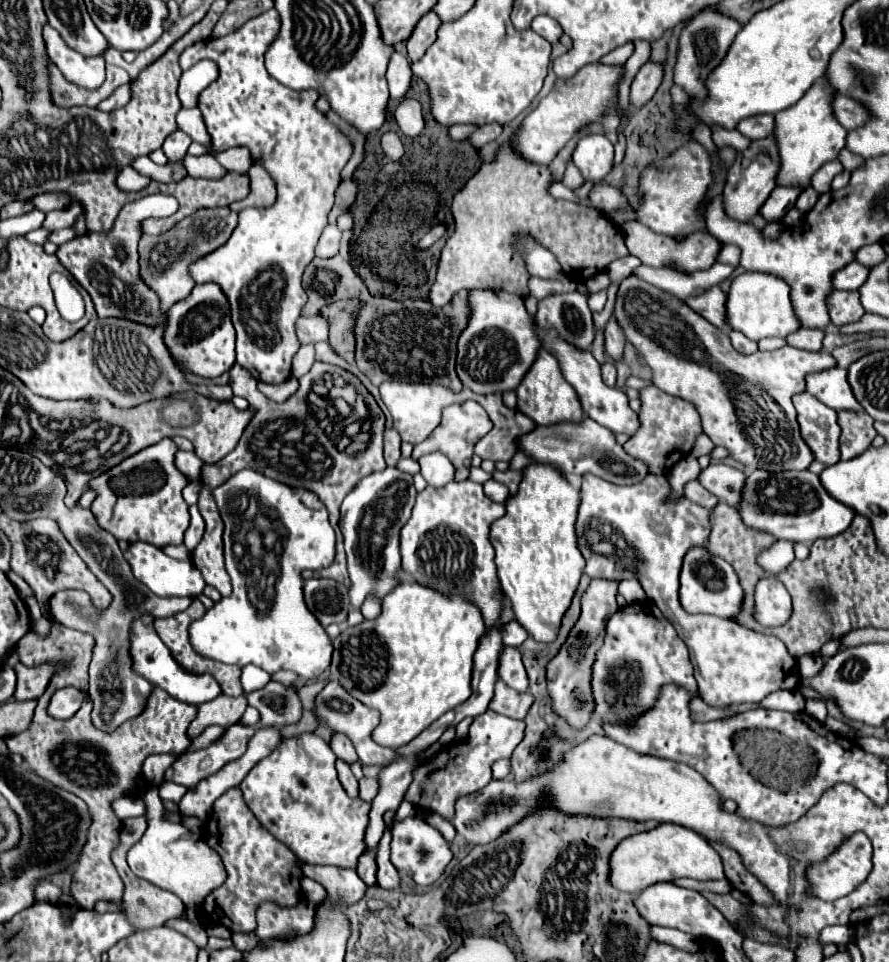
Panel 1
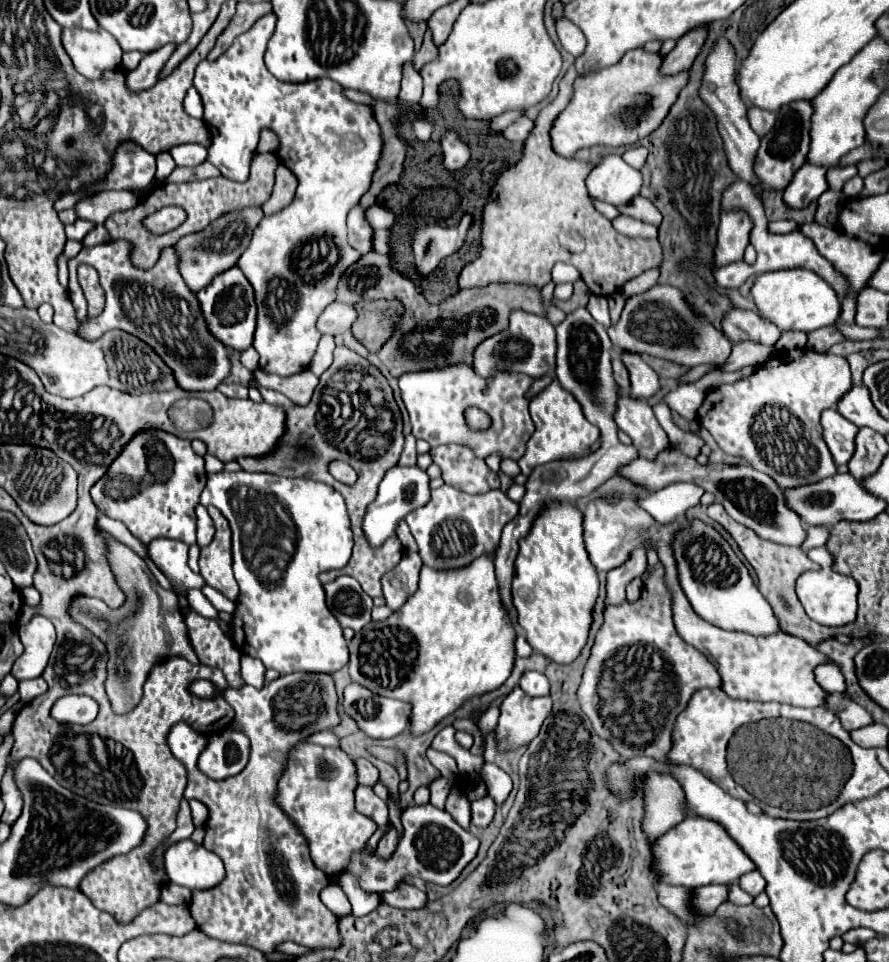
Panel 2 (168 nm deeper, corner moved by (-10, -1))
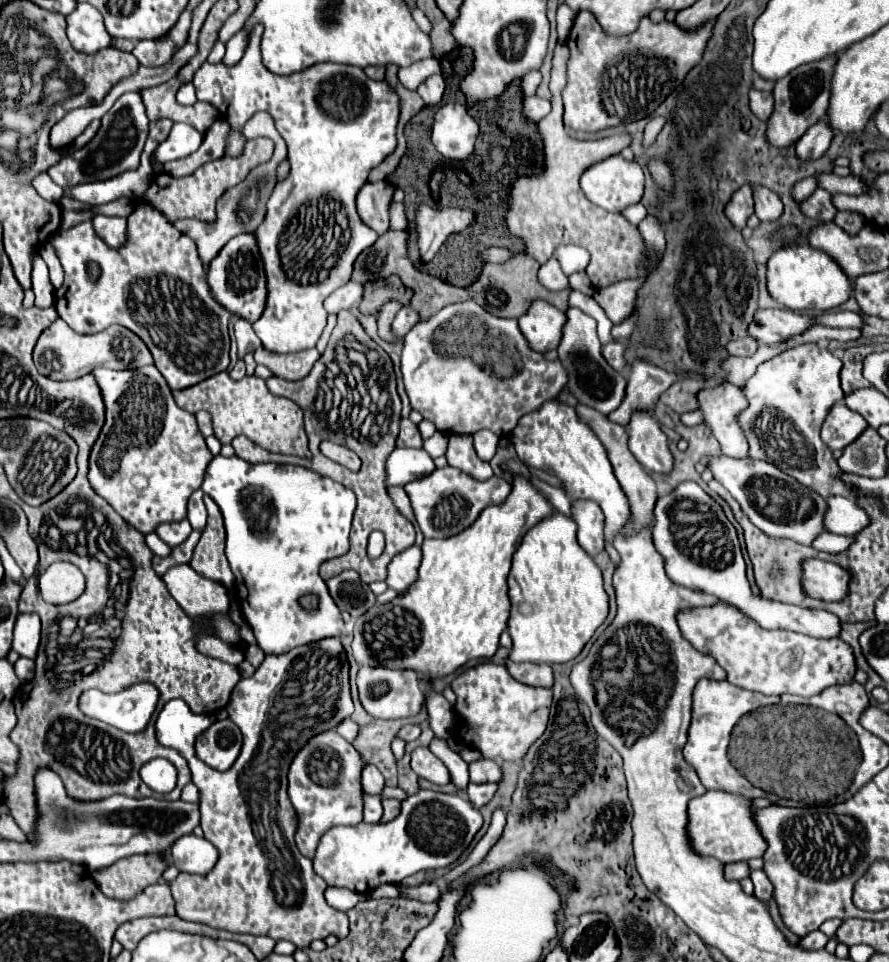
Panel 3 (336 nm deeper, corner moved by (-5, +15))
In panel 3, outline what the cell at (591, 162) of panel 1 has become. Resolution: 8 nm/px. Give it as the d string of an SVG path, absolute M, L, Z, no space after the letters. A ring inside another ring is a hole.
M620 154L608 156L606 160L600 160L592 164L580 178L580 186L588 200L592 200L596 206L610 210L610 212L620 212L628 204L636 204L642 198L644 192L644 172L638 162L626 160Z

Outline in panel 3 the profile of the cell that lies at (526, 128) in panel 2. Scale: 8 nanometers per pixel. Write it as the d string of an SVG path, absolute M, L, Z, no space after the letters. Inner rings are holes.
M530 96L524 100L524 106L522 106L522 114L532 120L532 122L538 122L542 116L546 116L550 112L550 100L542 100L538 96Z

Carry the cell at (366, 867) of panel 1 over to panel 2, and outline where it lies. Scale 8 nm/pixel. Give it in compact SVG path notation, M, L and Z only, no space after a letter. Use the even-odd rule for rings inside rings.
M395 826L393 828L389 828L389 832L379 840L379 844L377 844L377 854L379 856L391 856L395 850L395 846L397 846L397 842L399 842L399 834L397 834L397 830L395 830Z

